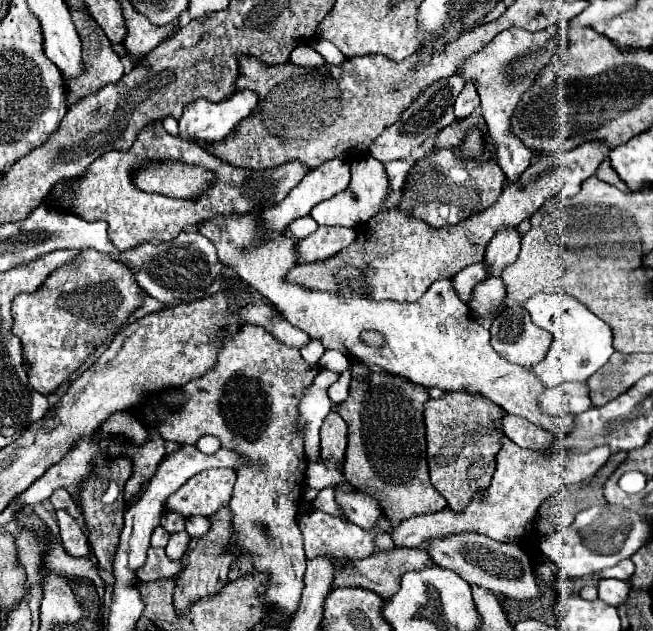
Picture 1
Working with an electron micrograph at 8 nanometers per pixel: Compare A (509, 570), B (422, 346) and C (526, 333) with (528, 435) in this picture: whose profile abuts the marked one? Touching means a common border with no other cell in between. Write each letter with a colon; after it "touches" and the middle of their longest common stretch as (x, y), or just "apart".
A: apart
B: touches (534, 423)
C: apart

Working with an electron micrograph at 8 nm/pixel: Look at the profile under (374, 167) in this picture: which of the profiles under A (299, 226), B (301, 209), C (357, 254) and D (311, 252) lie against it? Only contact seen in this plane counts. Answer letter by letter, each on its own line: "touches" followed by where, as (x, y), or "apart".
A: touches (314, 219)
B: touches (337, 192)
C: touches (367, 220)
D: touches (336, 225)

